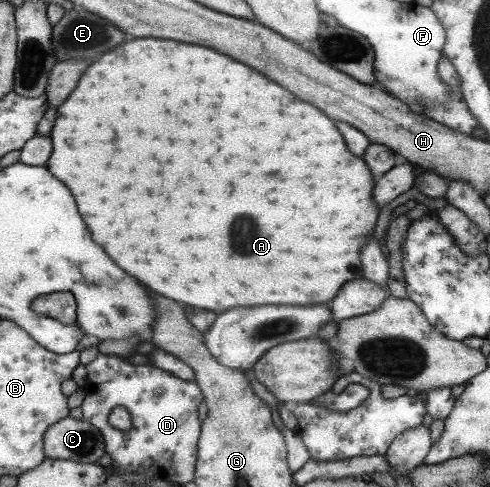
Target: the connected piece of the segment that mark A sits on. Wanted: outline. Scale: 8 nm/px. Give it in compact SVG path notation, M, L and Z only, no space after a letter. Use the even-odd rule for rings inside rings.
M140 38L116 46L104 54L104 58L94 62L80 78L78 88L58 108L56 126L50 136L54 152L48 160L48 168L58 176L58 180L66 180L66 184L74 188L82 216L90 216L88 224L90 232L94 232L94 240L98 240L98 244L102 244L102 248L106 248L106 252L110 252L110 256L114 256L130 276L138 276L142 284L162 296L214 312L256 304L322 304L338 294L344 280L354 280L362 272L360 248L372 236L378 220L378 206L372 200L373 171L368 170L365 160L356 158L346 148L344 138L324 112L308 102L300 102L292 92L224 54L204 46L154 38Z

